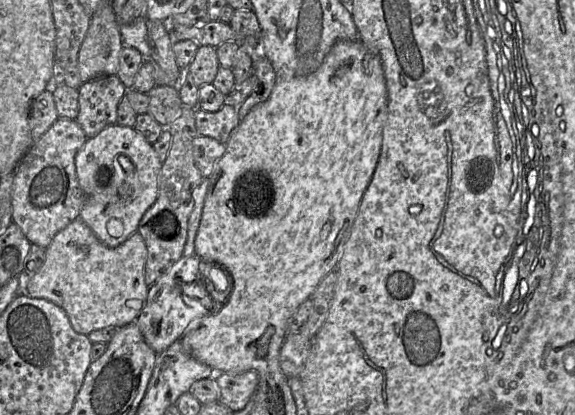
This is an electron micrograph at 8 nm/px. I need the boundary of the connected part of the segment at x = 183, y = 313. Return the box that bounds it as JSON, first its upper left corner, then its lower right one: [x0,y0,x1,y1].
[135,256,213,353]

